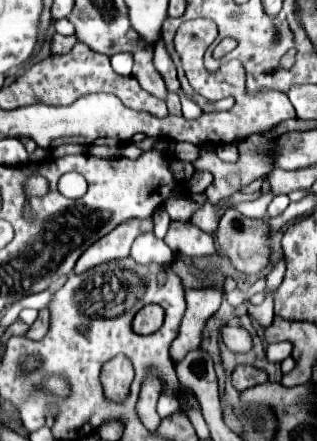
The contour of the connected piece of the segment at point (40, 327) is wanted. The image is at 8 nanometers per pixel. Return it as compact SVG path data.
M39 310L37 320L33 322L33 326L29 328L29 332L25 336L31 338L31 340L39 340L43 334L47 334L47 330L49 330L49 312L47 310Z

